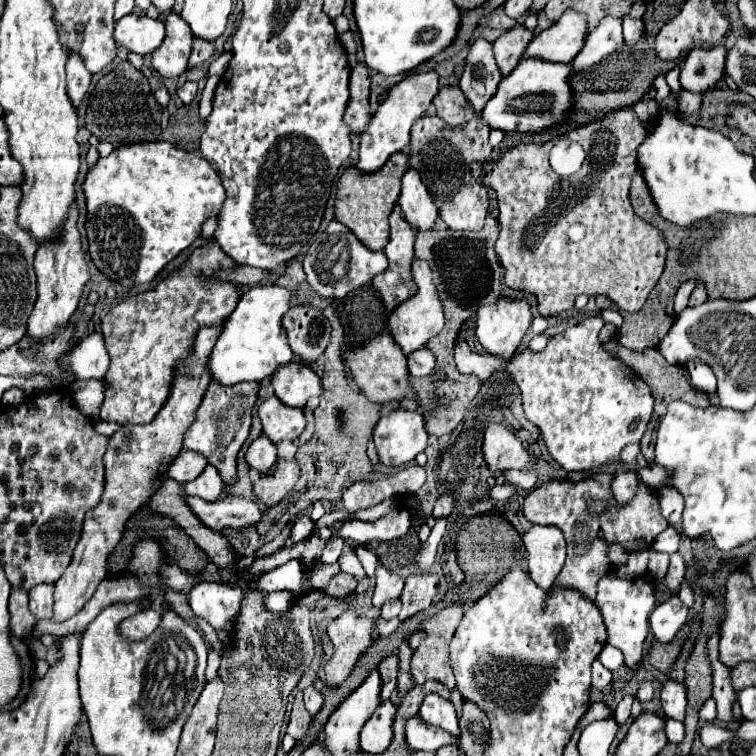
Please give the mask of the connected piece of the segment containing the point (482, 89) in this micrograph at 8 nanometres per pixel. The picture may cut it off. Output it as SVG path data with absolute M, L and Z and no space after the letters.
M474 40L460 78L460 90L470 100L472 108L476 108L476 114L480 114L486 102L496 94L500 80L502 76L494 62L492 44L486 40Z

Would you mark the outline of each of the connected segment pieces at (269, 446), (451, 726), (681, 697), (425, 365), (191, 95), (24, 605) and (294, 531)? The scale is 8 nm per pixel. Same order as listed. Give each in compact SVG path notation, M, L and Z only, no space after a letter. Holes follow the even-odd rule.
M258 436L246 450L246 460L248 460L250 468L266 474L274 468L276 460L278 460L278 450L266 436Z
M430 694L428 698L424 698L422 708L420 708L420 718L430 724L430 726L438 726L450 734L458 736L458 718L456 718L456 710L454 704L446 698L440 698L436 694Z
M668 680L666 684L662 684L660 700L662 700L664 716L684 722L684 716L686 716L686 688L682 684L678 684L674 680Z
M420 348L408 356L410 376L428 376L436 366L436 356L430 348Z
M186 82L178 88L178 96L184 104L190 104L194 98L196 98L196 92L198 92L198 84L196 82Z
M14 588L10 594L10 628L12 628L12 636L18 638L26 638L32 634L34 626L36 626L36 616L30 612L28 608L28 592Z
M301 515L297 518L291 528L291 538L288 545L294 546L302 540L305 540L314 532L314 522L309 516ZM313 529L313 530L312 530Z

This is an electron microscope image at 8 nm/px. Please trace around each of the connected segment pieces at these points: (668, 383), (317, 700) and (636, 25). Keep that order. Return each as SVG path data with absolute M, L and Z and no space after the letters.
M610 340L610 342L606 342L604 346L606 346L606 350L608 350L612 356L616 356L618 360L624 360L628 366L636 368L636 372L640 372L640 378L650 386L652 396L654 396L654 416L652 416L652 420L650 420L650 424L648 424L648 432L646 432L644 438L656 438L656 426L658 426L660 418L664 416L668 404L674 402L674 400L684 400L684 396L682 396L682 394L684 394L684 392L682 392L682 382L690 382L690 380L688 380L688 374L686 374L686 368L680 366L680 364L668 364L668 362L658 354L656 348L646 348L644 352L636 352L636 350L628 350L626 346L622 346L622 344L616 342L616 340Z
M308 686L308 688L304 690L304 704L306 704L306 710L308 710L312 716L316 716L318 710L322 708L322 704L324 704L322 692L318 692L314 686Z
M626 14L626 16L622 18L622 22L624 22L624 42L626 42L628 46L634 46L636 42L640 42L640 40L642 40L642 32L644 32L642 20L632 18L632 16Z

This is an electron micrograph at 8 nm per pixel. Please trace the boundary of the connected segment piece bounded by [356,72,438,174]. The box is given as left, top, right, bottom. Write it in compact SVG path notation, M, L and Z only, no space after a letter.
M426 72L426 74L410 74L398 84L394 84L386 98L380 102L376 114L372 114L372 120L368 128L360 134L360 160L356 168L364 174L380 170L386 160L394 154L404 150L410 144L410 128L412 124L428 110L432 98L438 92L438 74Z

